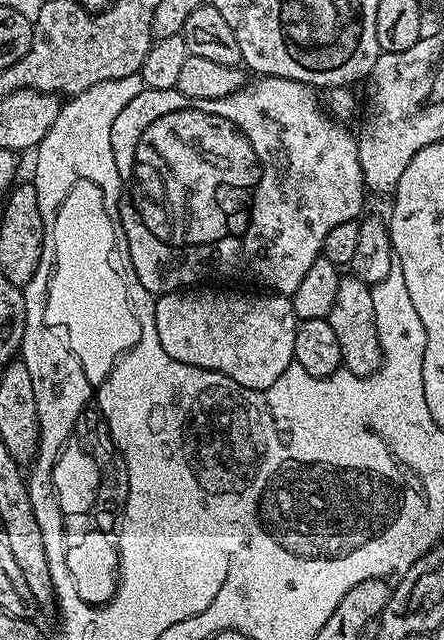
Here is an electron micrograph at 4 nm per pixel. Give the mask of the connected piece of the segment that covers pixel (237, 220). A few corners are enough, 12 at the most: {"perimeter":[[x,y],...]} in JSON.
{"perimeter":[[315,88],[144,89],[112,125],[140,285],[292,296],[363,214]]}

